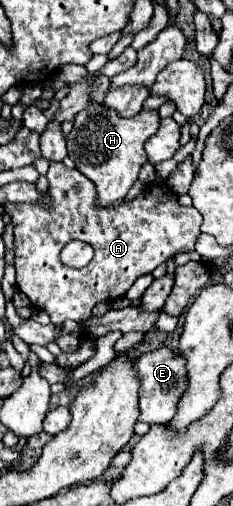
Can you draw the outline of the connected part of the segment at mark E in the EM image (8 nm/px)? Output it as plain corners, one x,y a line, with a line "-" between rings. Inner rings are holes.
159,348
153,352
145,352
135,360
137,376
141,382
139,388
139,408
141,408
141,422
147,424
167,424
175,410
179,396
187,388
187,376
185,376
185,360
179,358
169,348

